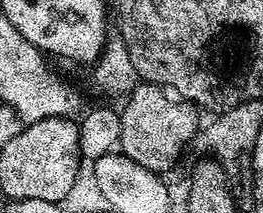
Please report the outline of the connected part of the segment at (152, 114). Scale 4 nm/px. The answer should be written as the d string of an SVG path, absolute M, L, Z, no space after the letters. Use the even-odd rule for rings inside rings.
M149 84L135 85L125 102L126 107L121 107L120 110L121 153L154 174L165 175L165 170L170 170L177 164L178 157L186 150L186 145L195 141L200 130L199 107L193 102L184 102L177 96L171 96L163 87Z

